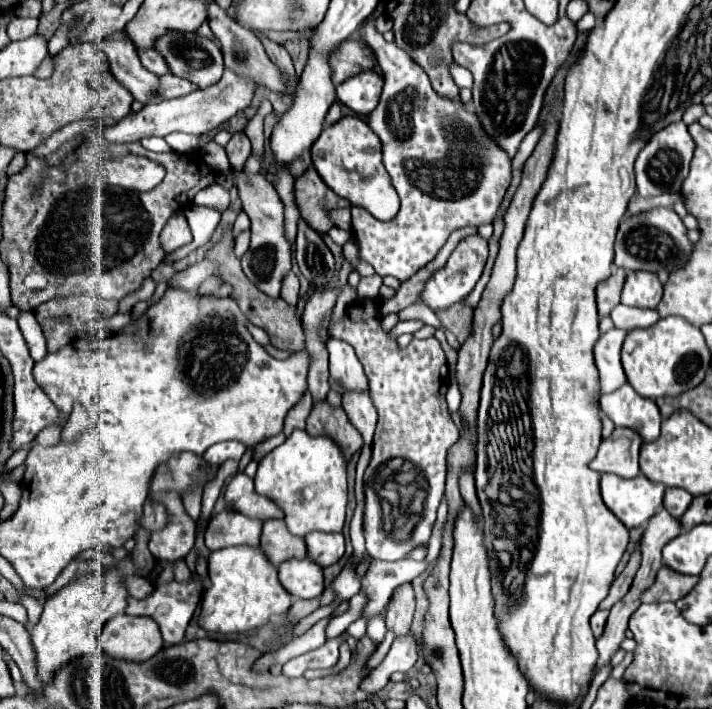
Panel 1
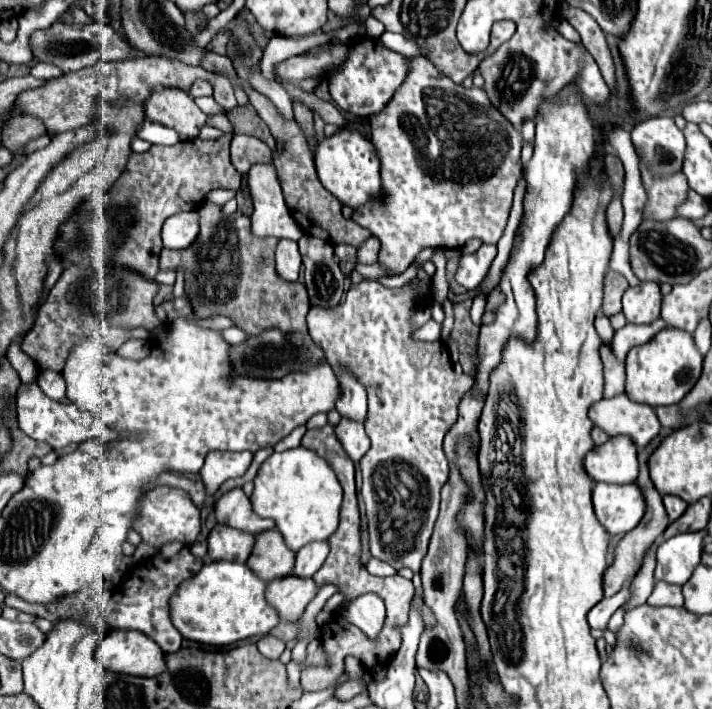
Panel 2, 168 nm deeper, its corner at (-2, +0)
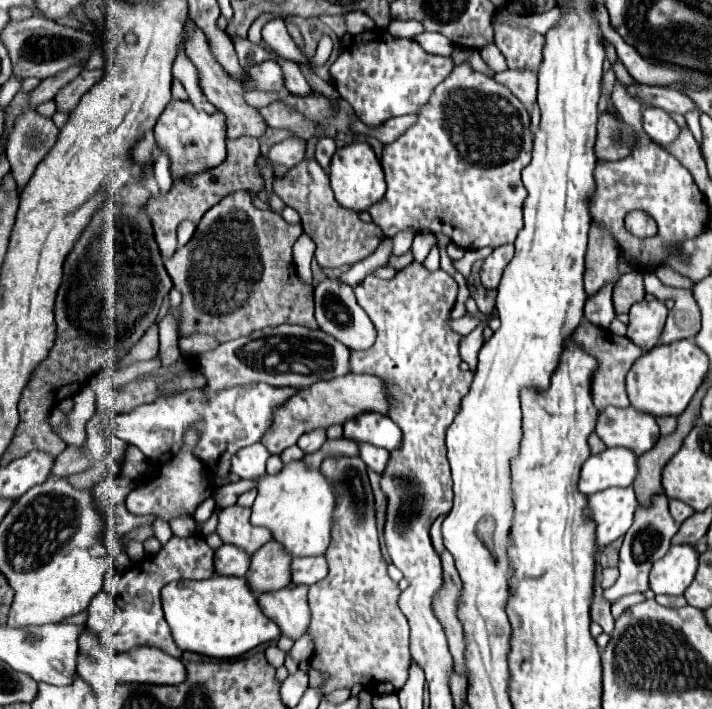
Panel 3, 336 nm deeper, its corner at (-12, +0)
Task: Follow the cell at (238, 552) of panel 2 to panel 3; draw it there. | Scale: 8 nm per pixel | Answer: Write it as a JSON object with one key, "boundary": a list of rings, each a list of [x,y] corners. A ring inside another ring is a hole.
{"boundary":[[[222,545],[214,551],[214,573],[226,577],[244,577],[250,567],[250,555],[234,545]]]}

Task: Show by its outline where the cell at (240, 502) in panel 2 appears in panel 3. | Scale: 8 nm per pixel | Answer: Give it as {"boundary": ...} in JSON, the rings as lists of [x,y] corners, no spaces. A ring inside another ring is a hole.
{"boundary":[[[238,505],[226,507],[218,513],[216,533],[220,535],[220,539],[224,543],[236,545],[250,555],[272,539],[268,529],[252,527],[250,525],[250,509],[244,509]]]}

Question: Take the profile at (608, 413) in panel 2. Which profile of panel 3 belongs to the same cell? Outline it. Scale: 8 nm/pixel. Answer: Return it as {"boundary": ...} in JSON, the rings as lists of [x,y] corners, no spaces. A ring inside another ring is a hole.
{"boundary":[[[632,407],[604,409],[598,415],[596,433],[606,443],[606,447],[626,447],[636,455],[652,449],[660,437],[656,419]]]}

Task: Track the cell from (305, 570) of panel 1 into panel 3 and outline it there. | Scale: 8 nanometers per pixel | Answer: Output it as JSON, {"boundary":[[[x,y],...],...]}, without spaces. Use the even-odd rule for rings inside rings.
{"boundary":[[[288,585],[280,591],[258,595],[258,605],[264,611],[264,615],[270,617],[280,627],[280,633],[292,641],[300,639],[310,625],[310,609],[308,609],[308,601],[306,601],[306,591],[308,591],[308,587],[304,587],[304,585]]]}

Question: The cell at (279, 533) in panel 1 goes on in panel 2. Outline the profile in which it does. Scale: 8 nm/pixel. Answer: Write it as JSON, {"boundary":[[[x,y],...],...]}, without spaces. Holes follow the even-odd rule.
{"boundary":[[[276,529],[262,531],[256,537],[254,553],[250,555],[248,563],[264,581],[272,581],[274,577],[290,575],[296,563],[296,553],[284,543],[282,533]]]}

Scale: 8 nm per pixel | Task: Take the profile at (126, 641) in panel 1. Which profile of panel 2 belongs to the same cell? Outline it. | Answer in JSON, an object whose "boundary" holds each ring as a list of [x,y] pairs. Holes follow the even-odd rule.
{"boundary":[[[110,629],[96,649],[96,659],[102,669],[138,677],[154,677],[166,669],[160,645],[134,629]]]}

